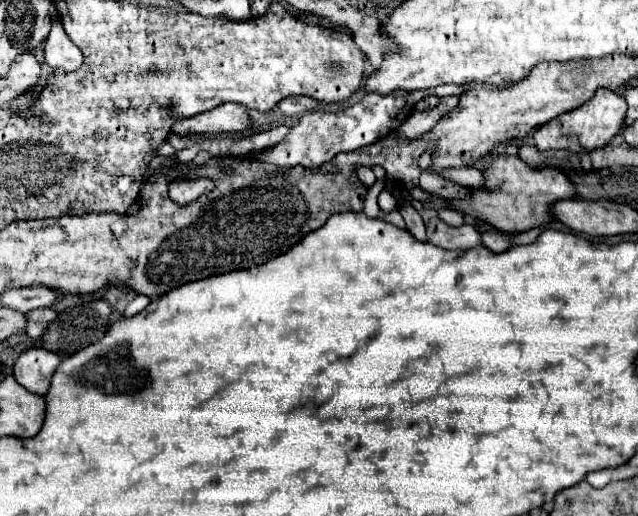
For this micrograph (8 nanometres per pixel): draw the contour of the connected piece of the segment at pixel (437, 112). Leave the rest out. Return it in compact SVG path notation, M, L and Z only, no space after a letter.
M440 98L438 106L426 110L426 112L412 112L410 118L398 128L398 132L402 136L408 136L408 138L414 138L418 134L424 134L428 132L438 118L442 118L446 112L450 112L450 98Z

